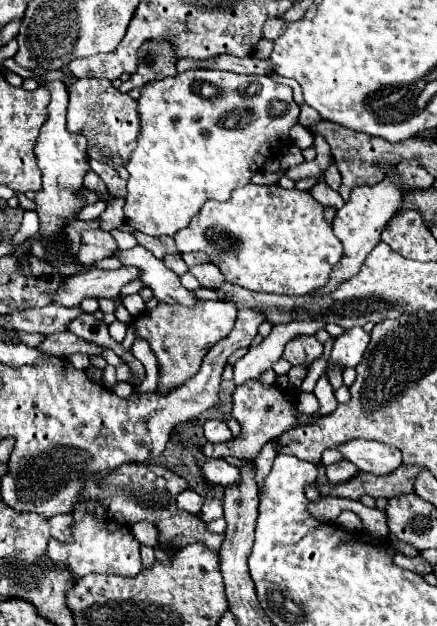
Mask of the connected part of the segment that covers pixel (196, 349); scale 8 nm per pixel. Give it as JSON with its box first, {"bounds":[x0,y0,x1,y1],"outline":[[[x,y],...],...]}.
{"bounds":[133,300,237,390],"outline":[[[199,300],[195,306],[185,308],[181,304],[157,304],[153,310],[147,310],[133,318],[135,336],[149,342],[153,354],[159,362],[159,382],[157,390],[175,390],[189,380],[189,376],[197,374],[203,356],[223,340],[235,326],[237,308],[229,302],[221,300]]]}

